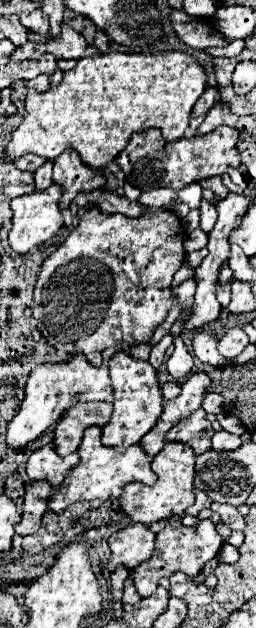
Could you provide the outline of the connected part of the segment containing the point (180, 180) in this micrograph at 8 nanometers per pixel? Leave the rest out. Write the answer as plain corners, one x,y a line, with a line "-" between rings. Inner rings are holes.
220,126
214,132
204,136
192,136
192,138
180,138
176,142
166,142
160,134
154,134
152,128
146,128
144,132
136,132
136,136
130,138
128,146
118,154
116,162
124,170
126,180
138,186
142,192
148,192
154,188
180,190
190,182
224,174
228,166
240,166
240,154
236,150
238,138
240,138
240,132
236,132
236,128

